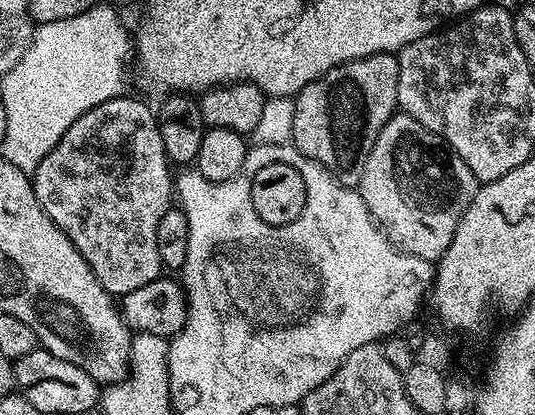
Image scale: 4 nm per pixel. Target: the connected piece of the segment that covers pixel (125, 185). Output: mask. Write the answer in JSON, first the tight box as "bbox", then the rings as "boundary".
{"bbox":[32,95,176,295],"boundary":[[[123,95],[108,99],[104,103],[92,107],[84,115],[80,115],[80,119],[76,119],[76,123],[72,123],[72,127],[68,127],[68,131],[64,131],[60,143],[56,143],[56,147],[52,147],[52,151],[48,151],[48,155],[44,155],[44,159],[40,159],[40,167],[36,167],[36,171],[32,175],[34,194],[40,207],[44,207],[44,211],[52,219],[52,223],[56,223],[56,227],[60,227],[60,231],[64,231],[64,235],[68,235],[68,239],[72,239],[76,251],[80,251],[80,255],[84,255],[84,259],[88,263],[88,267],[92,267],[96,279],[100,279],[100,283],[112,295],[131,293],[136,291],[136,287],[144,287],[144,283],[152,283],[156,278],[163,276],[164,266],[160,259],[160,251],[156,247],[156,227],[160,223],[160,219],[164,219],[164,215],[172,208],[172,198],[176,193],[176,181],[172,173],[170,177],[170,168],[172,168],[172,162],[164,151],[164,139],[160,139],[157,112],[153,108],[149,109],[144,102],[137,101],[136,98],[129,97],[129,95]]]}

